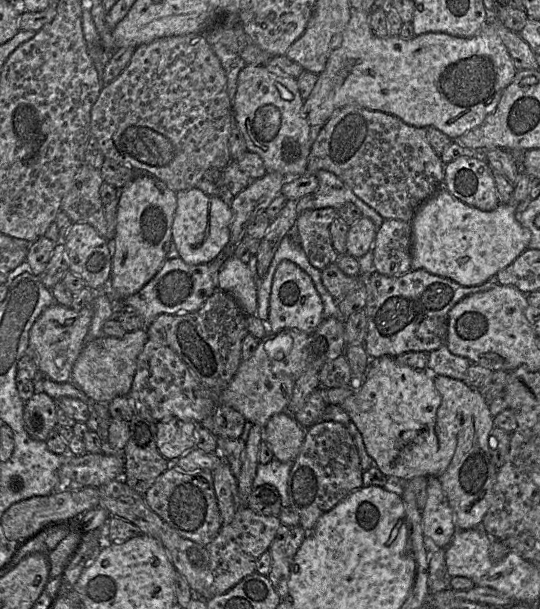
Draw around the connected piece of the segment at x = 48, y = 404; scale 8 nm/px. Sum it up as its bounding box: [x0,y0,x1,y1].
[23,392,57,441]

